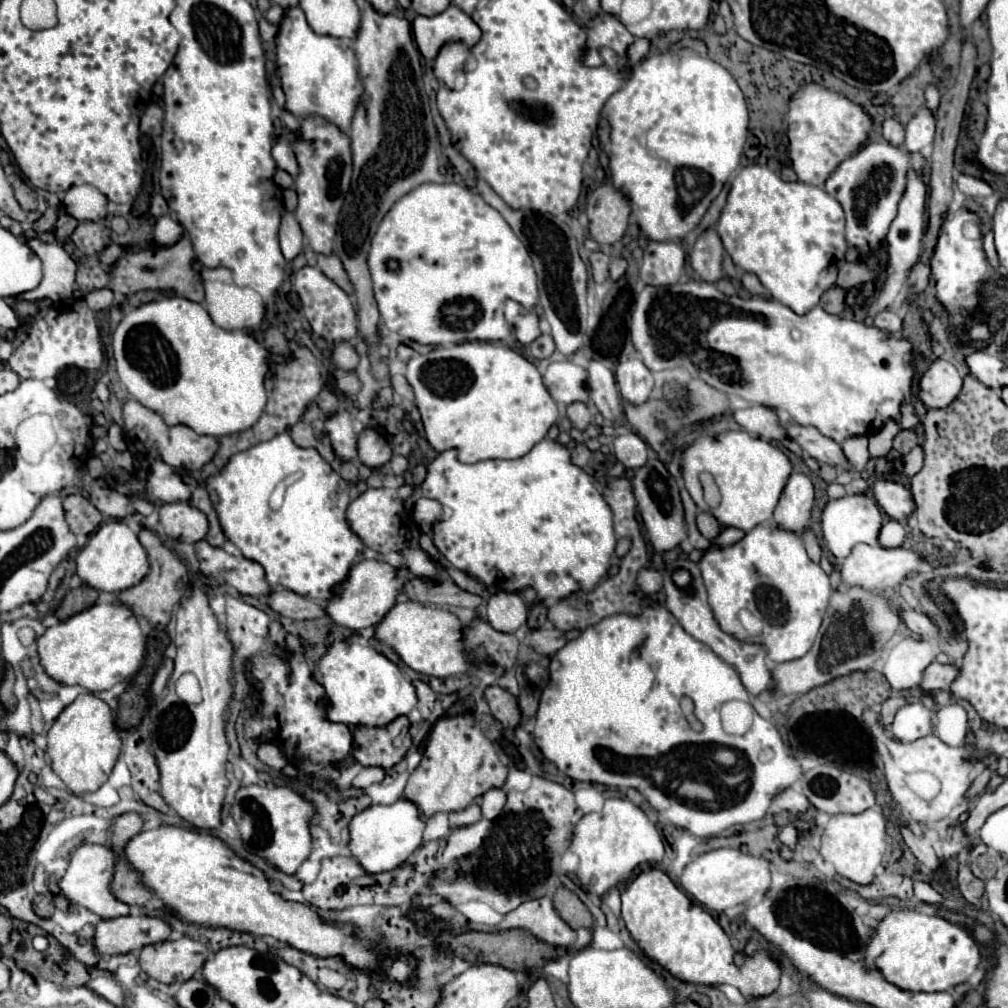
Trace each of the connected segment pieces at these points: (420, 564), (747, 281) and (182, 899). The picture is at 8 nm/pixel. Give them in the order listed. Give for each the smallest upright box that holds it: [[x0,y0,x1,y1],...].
[[402,549,438,579],[742,273,764,297],[126,825,416,985]]

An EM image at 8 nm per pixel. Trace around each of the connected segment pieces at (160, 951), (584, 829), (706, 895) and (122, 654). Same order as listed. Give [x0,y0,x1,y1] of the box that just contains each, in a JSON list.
[[140,935,208,983],[570,797,664,895],[680,849,770,913],[36,603,146,693]]

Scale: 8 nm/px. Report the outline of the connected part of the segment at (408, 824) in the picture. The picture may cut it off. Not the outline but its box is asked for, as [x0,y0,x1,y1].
[350,797,426,873]

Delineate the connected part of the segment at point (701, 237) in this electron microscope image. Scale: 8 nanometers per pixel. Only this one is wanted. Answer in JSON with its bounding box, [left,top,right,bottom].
[690,227,724,283]

